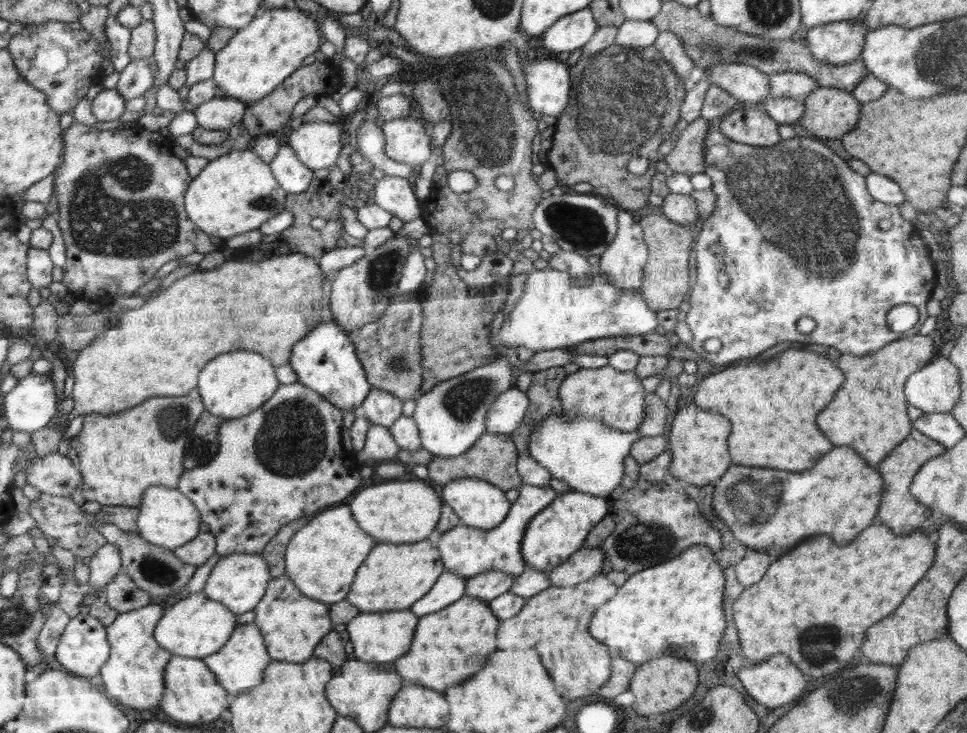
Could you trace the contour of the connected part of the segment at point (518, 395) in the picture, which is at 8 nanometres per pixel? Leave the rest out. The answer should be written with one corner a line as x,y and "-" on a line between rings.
512,386
496,397
489,407
485,425
488,433
511,433
524,418
529,407
526,393

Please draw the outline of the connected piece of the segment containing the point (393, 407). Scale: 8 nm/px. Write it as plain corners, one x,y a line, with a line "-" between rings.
372,389
356,410
357,415
366,417
372,425
389,427
402,415
403,401
385,390

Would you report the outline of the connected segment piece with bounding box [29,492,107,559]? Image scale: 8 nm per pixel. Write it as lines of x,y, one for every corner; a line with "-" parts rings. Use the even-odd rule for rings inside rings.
42,492
38,499
31,501
29,515
37,522
36,528
44,532
46,538
54,538
55,546
70,551
76,559
92,557
107,543
106,539
84,518
82,509
70,496
56,496

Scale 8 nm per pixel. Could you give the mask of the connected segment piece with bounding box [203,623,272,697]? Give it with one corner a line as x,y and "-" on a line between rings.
250,623
236,626
235,633
232,634
227,644
218,653
204,657
203,661
215,673
215,677
228,691
228,694
234,697
248,689
256,688
263,681
262,676
267,666
271,664
272,658
267,650
262,631
256,624

